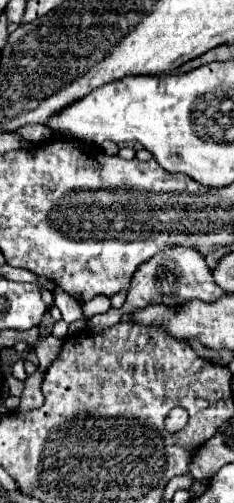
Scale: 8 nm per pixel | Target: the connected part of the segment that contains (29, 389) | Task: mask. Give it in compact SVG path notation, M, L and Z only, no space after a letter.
M36 370L32 376L28 376L24 380L24 392L20 396L20 408L38 408L42 406L44 402L44 396L42 396L42 380L44 380L44 372Z

